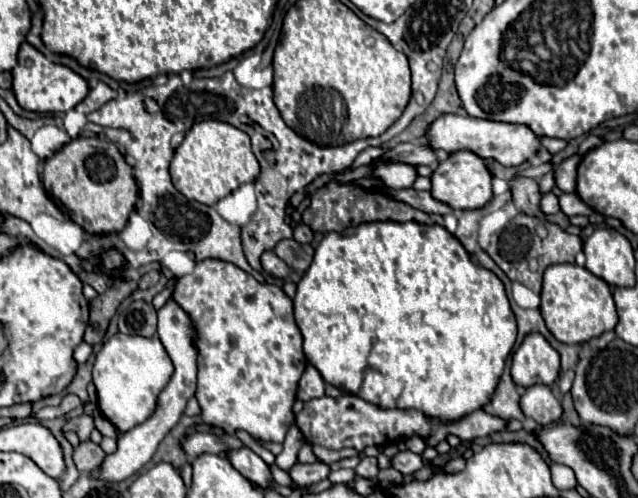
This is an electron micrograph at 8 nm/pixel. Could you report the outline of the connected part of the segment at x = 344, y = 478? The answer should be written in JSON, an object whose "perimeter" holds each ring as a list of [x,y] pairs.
{"perimeter":[[[339,468],[339,470],[333,470],[327,478],[329,478],[331,482],[351,482],[351,480],[353,480],[353,468]]]}

